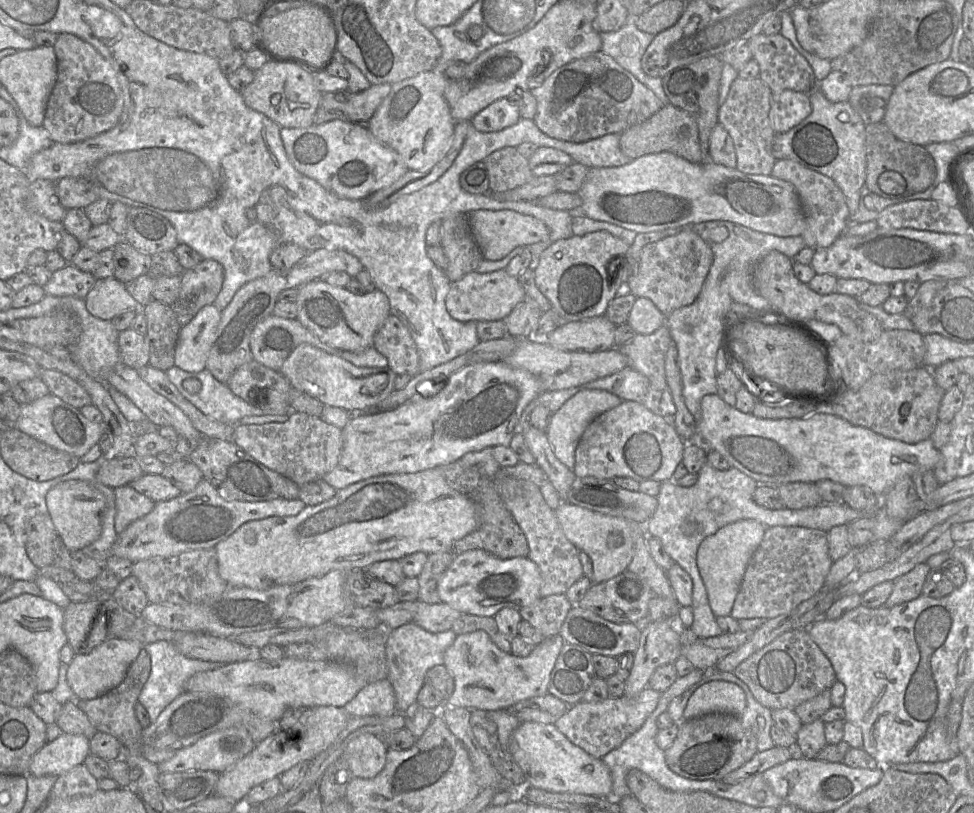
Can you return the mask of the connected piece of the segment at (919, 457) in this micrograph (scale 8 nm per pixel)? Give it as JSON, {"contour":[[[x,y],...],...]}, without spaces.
{"contour":[[[718,394],[705,395],[701,400],[701,417],[697,421],[696,432],[693,438],[687,443],[694,443],[698,446],[704,446],[706,448],[716,450],[719,452],[726,460],[729,462],[731,467],[734,467],[744,474],[748,475],[754,479],[758,484],[778,486],[780,484],[790,483],[790,482],[810,482],[817,483],[821,480],[831,480],[838,482],[845,487],[861,485],[868,487],[872,490],[874,494],[884,495],[891,490],[894,485],[903,477],[912,476],[915,472],[919,470],[934,470],[938,463],[942,460],[942,455],[940,450],[935,448],[933,442],[930,438],[922,440],[918,443],[908,444],[900,440],[891,439],[884,437],[874,431],[862,427],[856,426],[848,422],[847,420],[830,414],[824,410],[817,411],[805,418],[784,418],[784,419],[763,419],[757,418],[752,413],[747,414],[740,412],[735,407],[728,405],[724,402]]]}

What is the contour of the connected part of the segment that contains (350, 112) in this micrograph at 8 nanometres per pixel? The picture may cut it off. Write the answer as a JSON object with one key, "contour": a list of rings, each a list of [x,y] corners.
{"contour":[[[383,83],[371,85],[359,93],[349,93],[344,105],[346,119],[351,122],[368,122],[390,90],[391,84]]]}

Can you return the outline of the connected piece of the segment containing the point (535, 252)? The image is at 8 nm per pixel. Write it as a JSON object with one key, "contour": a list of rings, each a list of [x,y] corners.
{"contour":[[[506,201],[506,206],[509,206],[509,210],[519,210],[519,213],[521,214],[529,215],[541,220],[548,228],[548,236],[545,240],[526,246],[529,248],[532,254],[531,265],[529,267],[533,268],[533,271],[538,263],[541,253],[546,248],[548,248],[553,242],[557,240],[570,238],[572,235],[574,235],[572,231],[573,212],[542,207],[539,206],[535,201]]]}

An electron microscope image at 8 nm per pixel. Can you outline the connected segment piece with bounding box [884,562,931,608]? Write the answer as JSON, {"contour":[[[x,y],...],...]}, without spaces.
{"contour":[[[926,562],[920,563],[906,574],[895,579],[892,593],[884,606],[890,608],[919,597],[930,570],[931,568]]]}

